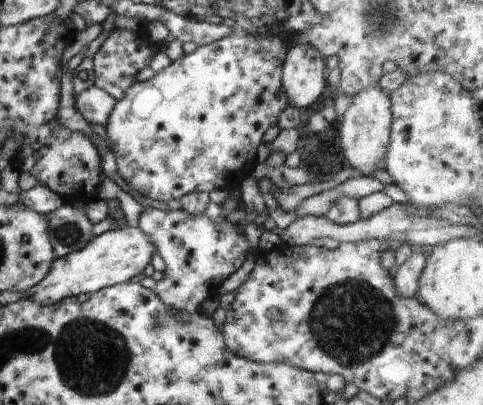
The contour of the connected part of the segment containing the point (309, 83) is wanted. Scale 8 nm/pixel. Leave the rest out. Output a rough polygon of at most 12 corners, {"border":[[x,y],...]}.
{"border":[[312,46],[286,51],[281,84],[288,106],[309,108],[327,82]]}

